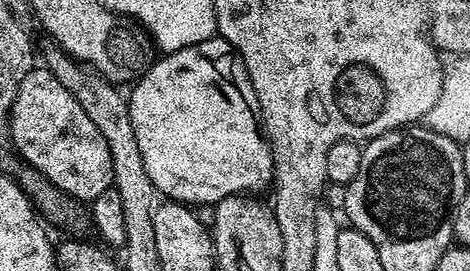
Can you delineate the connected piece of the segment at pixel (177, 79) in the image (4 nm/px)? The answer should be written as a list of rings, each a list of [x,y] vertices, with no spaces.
[[[215,38],[205,40],[199,44],[193,44],[187,48],[181,48],[175,52],[163,55],[163,60],[155,59],[150,67],[137,77],[135,86],[128,92],[130,116],[132,128],[135,130],[136,143],[140,148],[140,156],[143,158],[145,170],[148,177],[158,188],[163,197],[174,202],[181,202],[187,206],[199,206],[198,204],[209,204],[215,206],[222,199],[228,199],[235,194],[258,194],[261,188],[269,189],[274,179],[274,151],[270,148],[270,142],[264,135],[263,125],[260,123],[260,113],[258,111],[258,99],[256,90],[252,90],[252,82],[248,78],[248,70],[244,62],[238,57],[232,45],[227,40]]]

